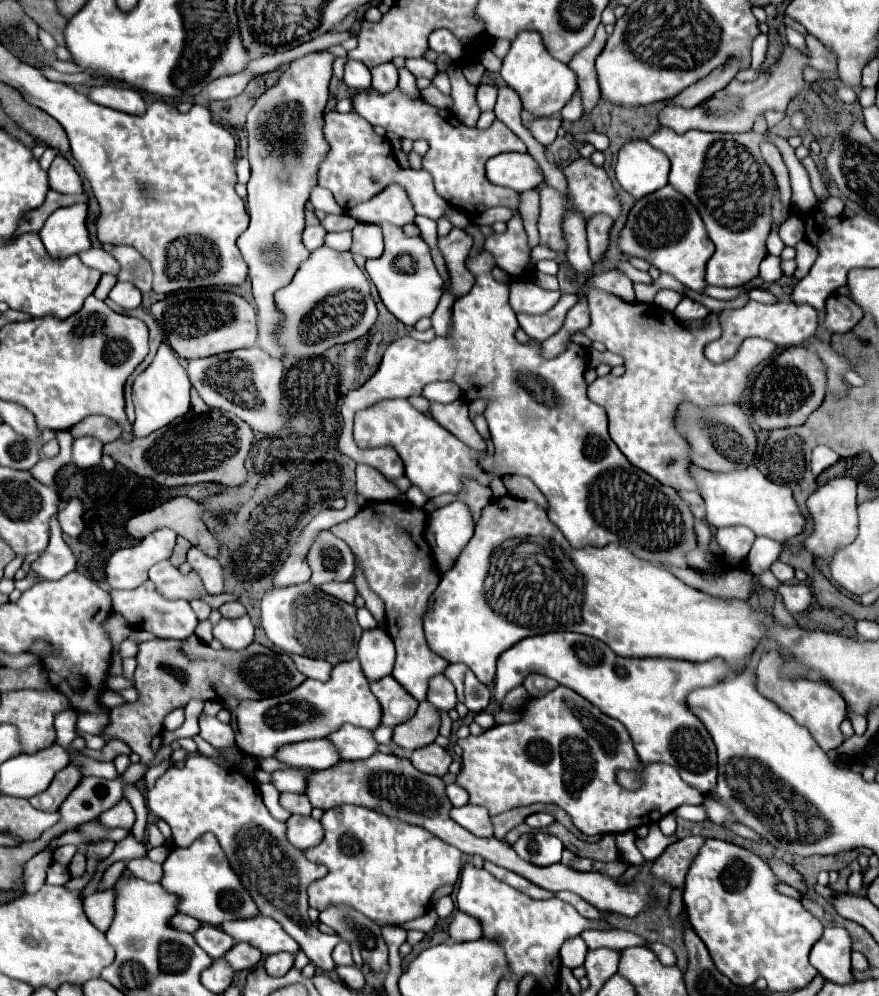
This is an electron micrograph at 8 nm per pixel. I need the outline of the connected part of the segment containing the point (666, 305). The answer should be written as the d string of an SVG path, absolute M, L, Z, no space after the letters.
M661 289L655 296L654 304L663 308L663 310L673 312L682 298L683 294L679 292L670 289Z

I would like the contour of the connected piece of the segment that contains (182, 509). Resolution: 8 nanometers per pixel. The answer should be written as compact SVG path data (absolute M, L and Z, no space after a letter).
M187 496L171 498L171 500L167 500L165 504L153 508L153 510L147 510L147 512L141 512L141 514L133 516L133 518L127 522L127 532L129 532L129 536L141 540L141 538L145 538L147 534L151 534L151 532L155 532L155 530L159 530L159 528L171 528L171 530L175 530L179 536L187 538L193 546L203 548L203 552L207 552L209 556L217 556L217 554L219 554L219 542L217 542L217 540L213 538L213 534L207 530L205 522L203 522L203 512L205 512L205 508L203 508L199 502L195 502L195 500L187 498Z

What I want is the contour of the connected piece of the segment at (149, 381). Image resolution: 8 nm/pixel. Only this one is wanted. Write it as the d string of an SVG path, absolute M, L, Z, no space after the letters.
M161 342L149 368L141 372L133 382L133 404L137 412L133 432L137 436L149 436L151 432L171 424L171 420L187 414L189 412L189 388L191 384L189 384L185 368L181 366L179 356L167 342Z

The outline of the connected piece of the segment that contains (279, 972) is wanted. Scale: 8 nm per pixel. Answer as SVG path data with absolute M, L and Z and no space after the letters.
M279 952L279 954L271 954L267 956L267 960L263 962L263 966L267 968L267 974L271 976L283 976L293 968L295 956L289 952Z

